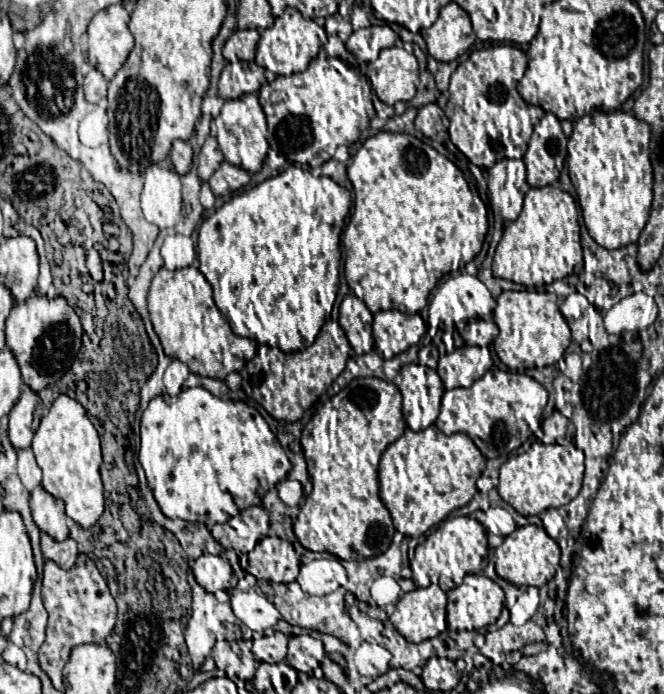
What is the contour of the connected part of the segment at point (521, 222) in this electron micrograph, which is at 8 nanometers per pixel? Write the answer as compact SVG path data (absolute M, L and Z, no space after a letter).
M556 186L530 188L524 196L524 208L520 216L504 228L502 240L494 254L494 276L512 280L526 288L544 288L566 278L580 266L582 246L574 198Z

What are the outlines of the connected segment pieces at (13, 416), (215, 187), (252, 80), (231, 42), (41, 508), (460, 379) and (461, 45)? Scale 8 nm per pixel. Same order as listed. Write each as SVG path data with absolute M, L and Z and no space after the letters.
M26 388L10 412L10 432L8 434L16 450L30 446L32 436L40 424L40 418L42 418L42 400L34 390Z
M222 162L220 168L208 180L208 184L210 184L210 188L212 188L212 192L216 196L222 196L226 192L236 192L242 186L246 186L248 182L250 182L248 172L244 168L240 168L240 166L228 164L228 162Z
M244 62L242 66L226 64L218 80L218 96L230 100L242 96L244 92L256 94L264 80L264 68L260 68L256 62Z
M236 30L224 44L222 52L228 62L254 60L254 50L258 44L258 30Z
M38 486L32 492L30 508L36 526L52 536L56 542L62 542L68 538L68 526L66 526L66 514L64 514L64 502L44 492L42 486Z
M462 346L454 352L446 354L438 362L438 376L444 382L446 390L458 386L472 386L478 378L482 378L492 366L492 356L488 348L480 346Z
M450 2L440 10L438 20L422 32L428 55L438 62L452 62L460 58L476 41L468 14Z

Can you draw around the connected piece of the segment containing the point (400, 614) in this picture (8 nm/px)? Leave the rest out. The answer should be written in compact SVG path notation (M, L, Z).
M430 584L428 588L416 588L406 592L396 602L396 610L390 616L390 622L408 642L418 644L422 640L434 638L440 632L436 628L434 610L444 610L446 602L446 593L436 584Z

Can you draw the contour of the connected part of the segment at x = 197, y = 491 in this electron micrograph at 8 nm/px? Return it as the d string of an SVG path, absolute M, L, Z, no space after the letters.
M196 386L194 388L186 388L182 390L178 396L168 396L168 394L162 394L162 396L156 396L150 400L148 408L144 410L142 414L142 422L140 422L140 452L138 452L138 460L146 472L146 480L148 480L148 486L150 490L154 488L154 498L156 502L160 504L160 510L164 512L164 516L168 518L180 518L180 520L186 520L186 522L201 523L207 525L223 524L226 520L230 520L232 516L238 516L244 508L248 506L254 506L254 504L260 504L262 496L272 490L280 480L286 478L286 474L290 472L292 464L286 456L286 452L282 450L280 442L276 440L274 432L270 430L270 426L266 424L266 420L260 416L258 410L254 410L253 407L242 401L234 400L220 400L216 396L212 396L206 388L202 386Z

